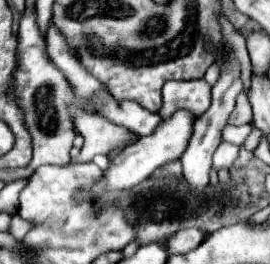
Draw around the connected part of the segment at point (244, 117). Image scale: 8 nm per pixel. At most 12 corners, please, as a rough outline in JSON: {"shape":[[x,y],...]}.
{"shape":[[246,93],[238,95],[228,123],[252,123],[252,107]]}

